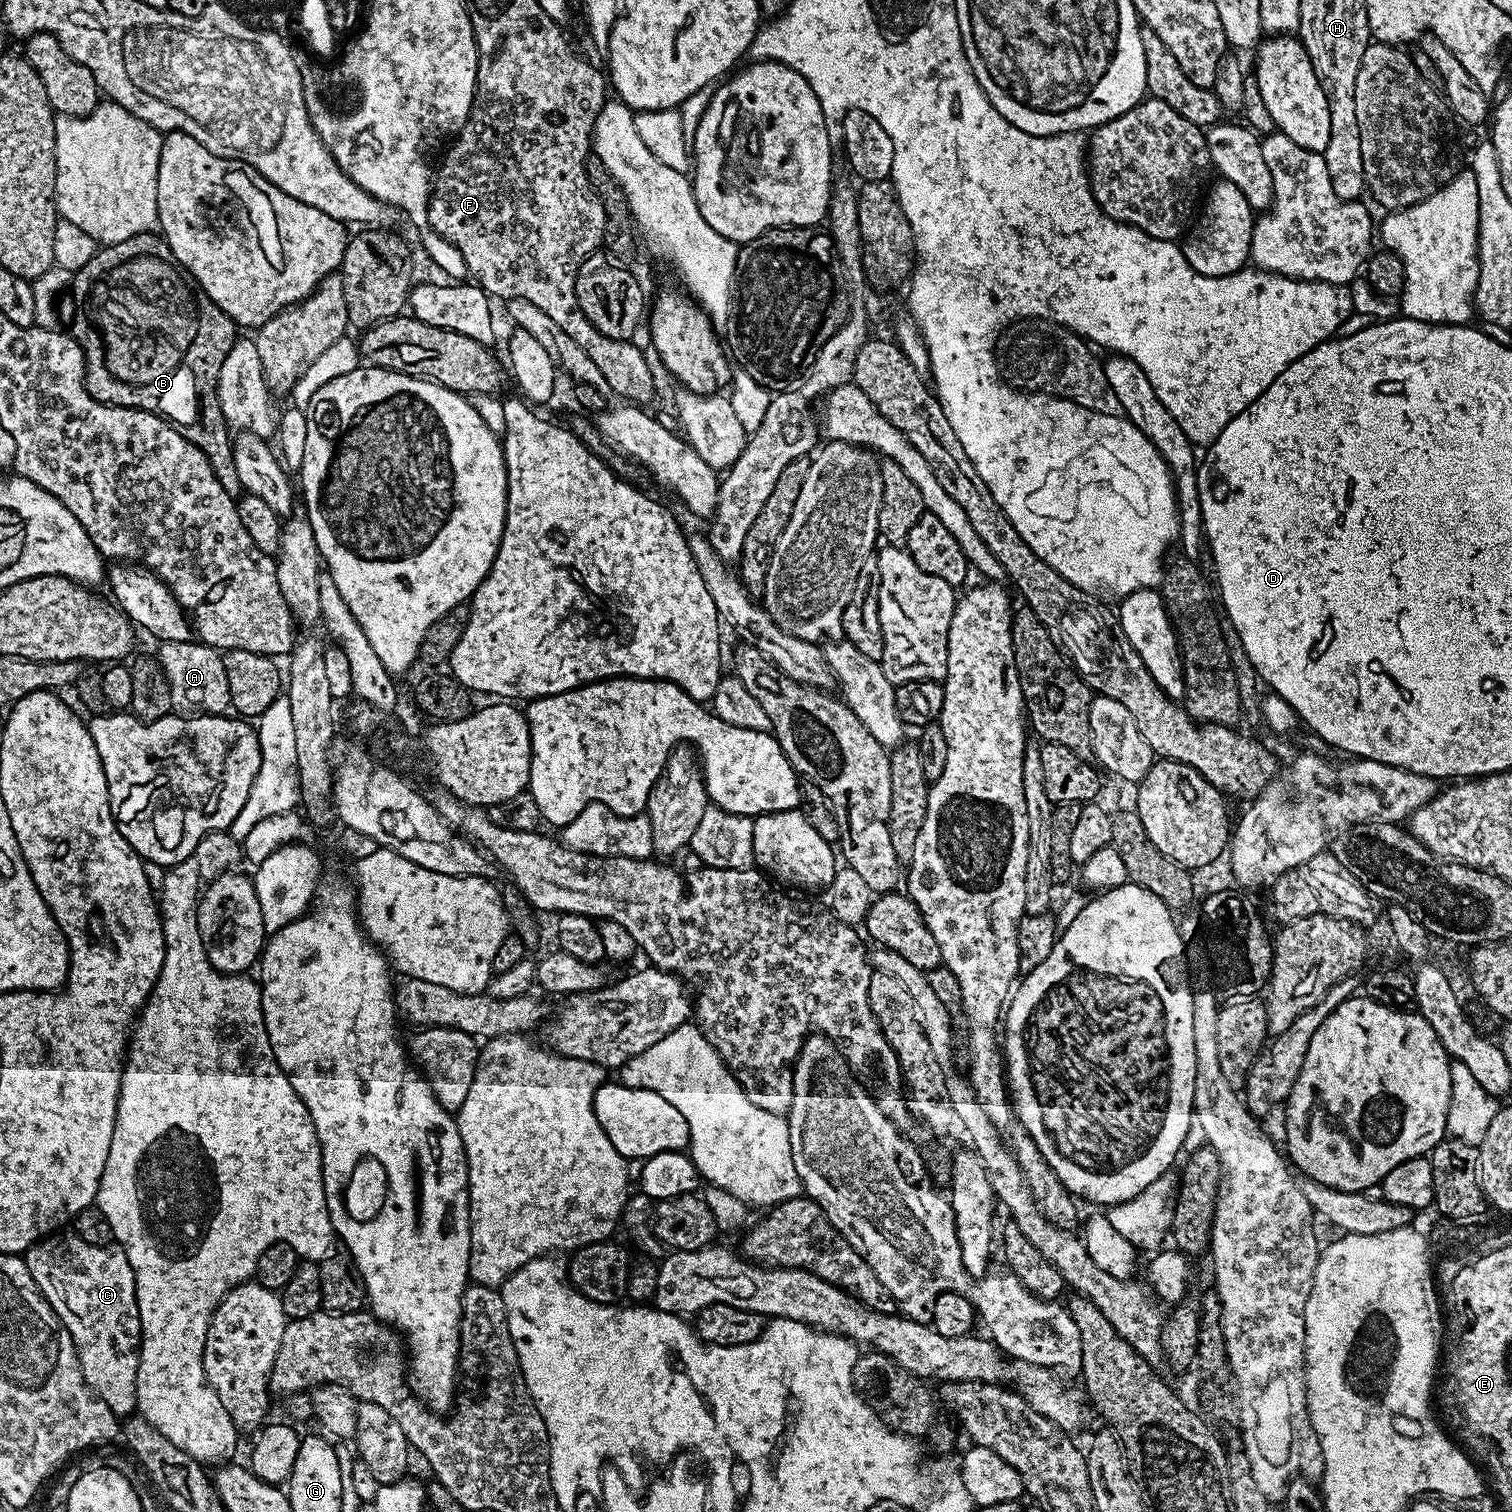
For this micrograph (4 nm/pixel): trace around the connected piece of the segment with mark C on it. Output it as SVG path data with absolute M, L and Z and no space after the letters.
M53 1234L40 1239L23 1253L26 1266L34 1278L34 1282L40 1287L40 1292L48 1299L48 1304L55 1310L57 1318L64 1329L70 1334L70 1338L76 1347L76 1357L80 1360L80 1369L84 1375L84 1381L92 1387L97 1396L101 1396L110 1406L110 1410L115 1412L117 1417L127 1418L137 1411L136 1407L136 1375L140 1370L140 1319L138 1318L138 1298L136 1297L136 1283L134 1282L134 1270L126 1258L123 1248L119 1246L96 1246L84 1242L82 1238L75 1234L60 1236L64 1234Z

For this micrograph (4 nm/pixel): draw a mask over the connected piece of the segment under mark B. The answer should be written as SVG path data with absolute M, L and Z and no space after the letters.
M138 232L134 238L126 238L126 242L101 247L94 254L94 258L90 258L90 262L86 262L86 266L82 266L75 272L71 287L76 288L76 296L80 301L76 304L76 321L73 322L72 328L70 327L70 332L79 342L81 350L84 351L84 386L88 393L103 404L114 404L117 408L141 408L144 412L154 412L157 416L163 416L165 420L179 429L182 438L186 438L192 444L203 446L205 458L210 462L218 482L222 482L222 490L226 490L226 494L230 494L233 498L239 497L242 489L238 478L238 469L234 467L234 450L229 443L230 436L224 432L211 432L208 429L211 424L221 423L222 420L216 387L222 362L225 361L231 347L238 339L236 323L199 286L194 287L192 275L176 261L167 243L159 235L151 232Z

